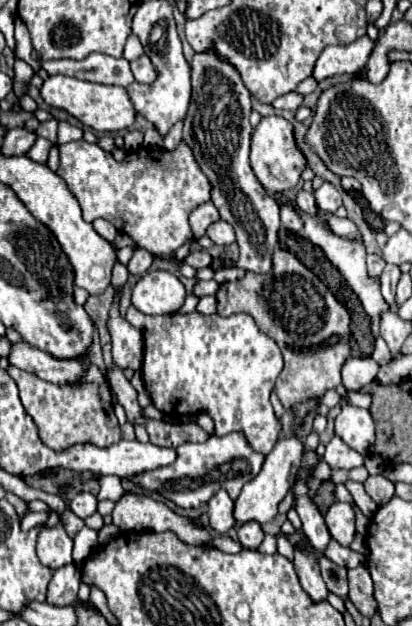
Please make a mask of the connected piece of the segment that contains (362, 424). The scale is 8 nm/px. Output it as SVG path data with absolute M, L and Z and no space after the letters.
M344 406L334 420L334 432L352 450L368 456L374 446L374 420L368 410Z

